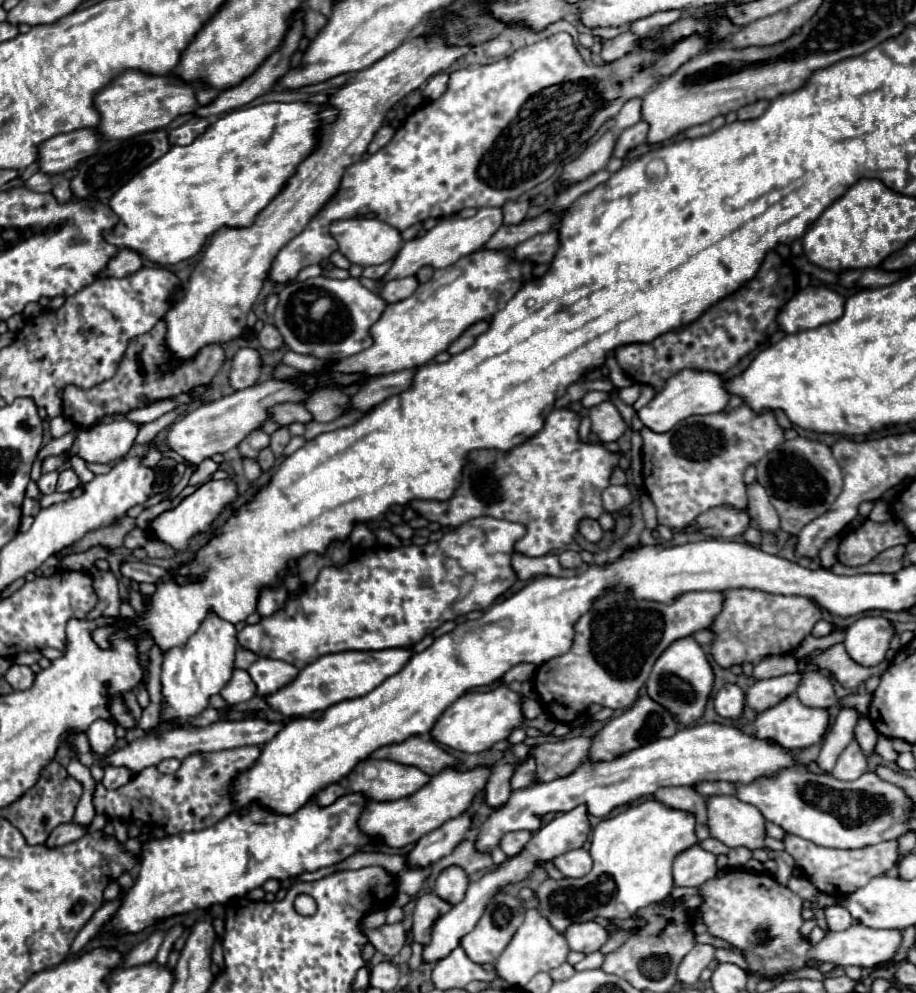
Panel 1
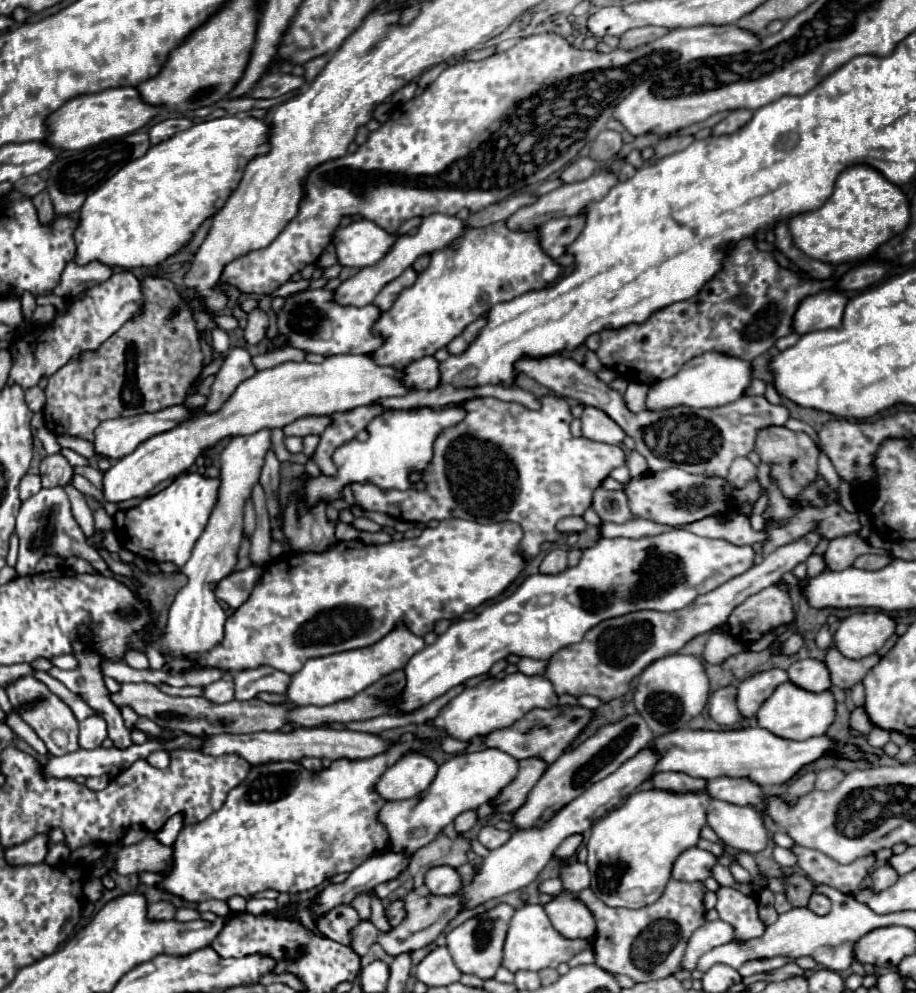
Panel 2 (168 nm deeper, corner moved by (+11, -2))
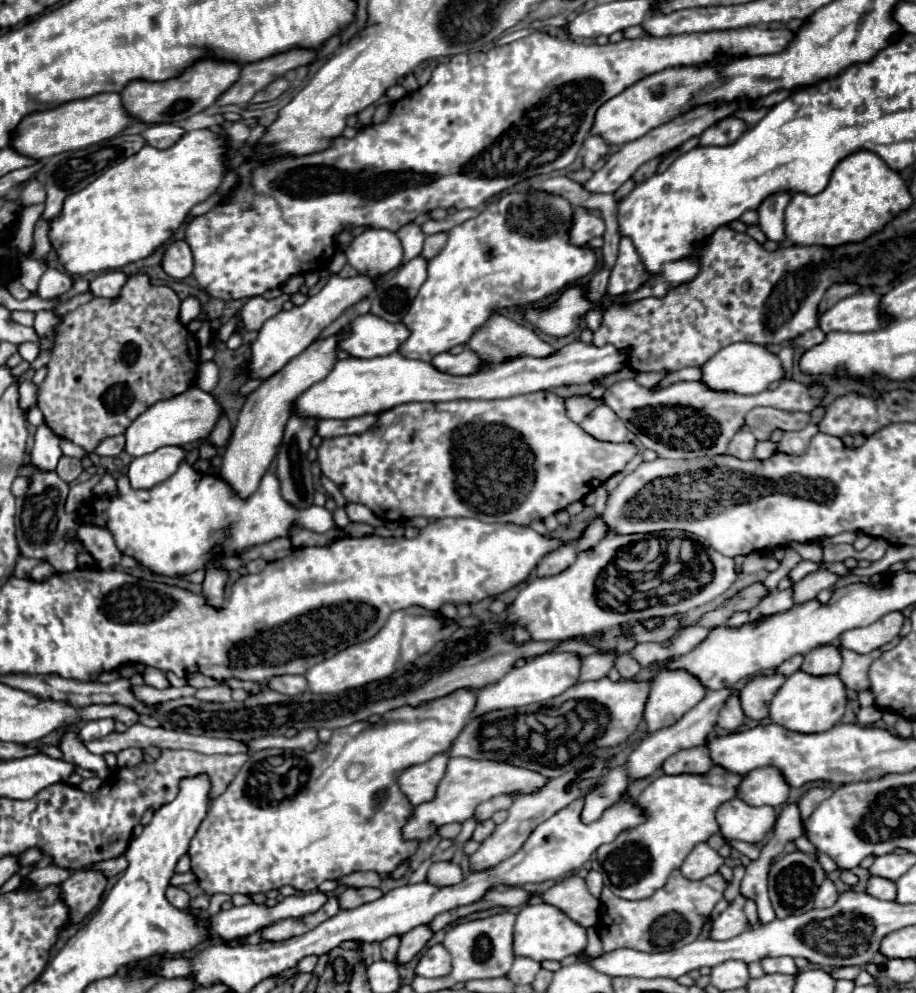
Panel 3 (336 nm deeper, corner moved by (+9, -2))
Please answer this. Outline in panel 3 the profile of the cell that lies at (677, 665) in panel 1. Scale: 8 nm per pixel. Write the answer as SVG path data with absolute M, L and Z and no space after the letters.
M658 670L650 682L644 720L650 732L678 722L706 696L704 684L686 670Z

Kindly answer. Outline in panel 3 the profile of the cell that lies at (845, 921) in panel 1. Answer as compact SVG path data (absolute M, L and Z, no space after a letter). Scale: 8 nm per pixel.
M826 878L826 880L822 882L816 898L814 898L814 906L816 906L816 908L830 908L830 906L836 902L836 898L838 898L836 886Z

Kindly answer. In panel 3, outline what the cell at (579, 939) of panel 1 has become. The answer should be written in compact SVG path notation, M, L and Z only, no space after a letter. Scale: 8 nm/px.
M570 876L562 882L556 882L542 894L542 900L558 908L582 928L592 928L598 924L600 902L588 892L584 880L578 876Z

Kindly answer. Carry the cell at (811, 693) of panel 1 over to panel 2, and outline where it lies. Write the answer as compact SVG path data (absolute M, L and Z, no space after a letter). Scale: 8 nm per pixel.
M814 658L796 660L788 668L788 676L790 676L790 682L794 682L796 686L810 690L810 692L816 692L816 694L824 692L832 686L830 672L828 672L826 664L820 660L814 660Z

